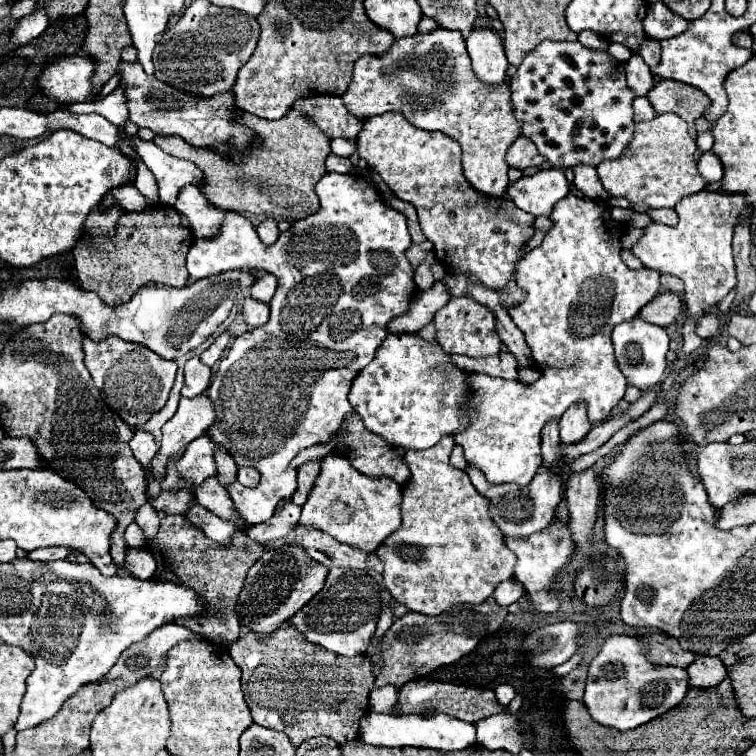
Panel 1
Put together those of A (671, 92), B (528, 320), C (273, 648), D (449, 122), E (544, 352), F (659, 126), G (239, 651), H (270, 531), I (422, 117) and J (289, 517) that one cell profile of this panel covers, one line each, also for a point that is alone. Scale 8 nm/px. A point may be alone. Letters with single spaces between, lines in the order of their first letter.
A
B E
C G
D I
F
H J

